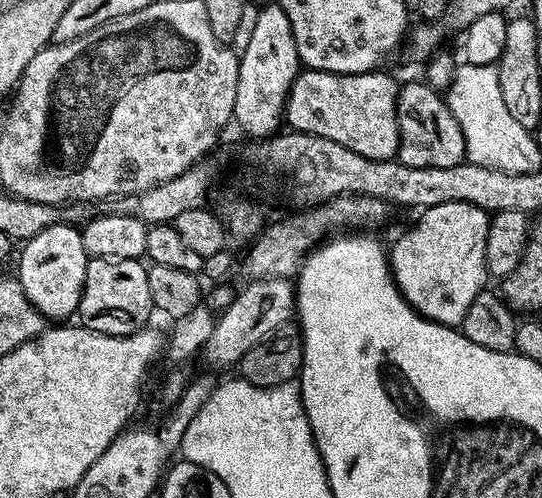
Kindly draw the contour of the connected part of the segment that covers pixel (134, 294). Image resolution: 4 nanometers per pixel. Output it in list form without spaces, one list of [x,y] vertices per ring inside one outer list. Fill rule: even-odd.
[[[90,257],[86,262],[84,291],[76,314],[81,328],[113,337],[127,337],[147,328],[150,313],[155,312],[152,291],[148,291],[147,266],[129,257]]]

